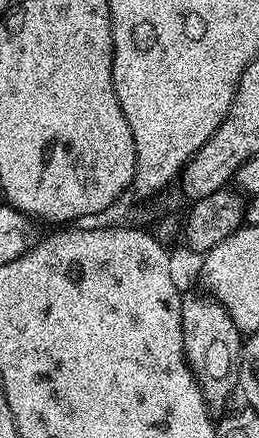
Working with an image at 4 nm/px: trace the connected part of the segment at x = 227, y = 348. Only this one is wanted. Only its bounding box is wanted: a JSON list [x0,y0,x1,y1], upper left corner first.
[181,293,243,413]

